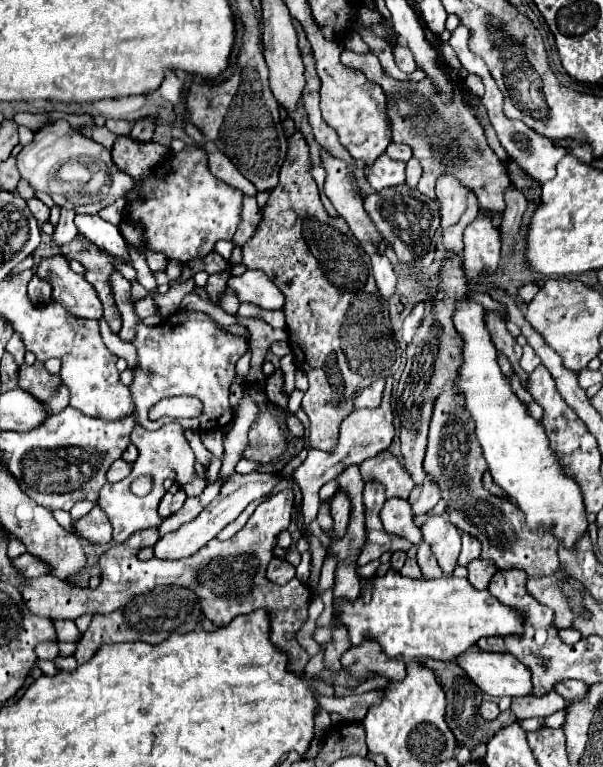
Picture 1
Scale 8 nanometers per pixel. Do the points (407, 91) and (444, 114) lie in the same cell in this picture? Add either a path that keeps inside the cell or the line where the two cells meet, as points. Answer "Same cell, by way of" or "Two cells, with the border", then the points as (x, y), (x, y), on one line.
Same cell, by way of (425, 104)

